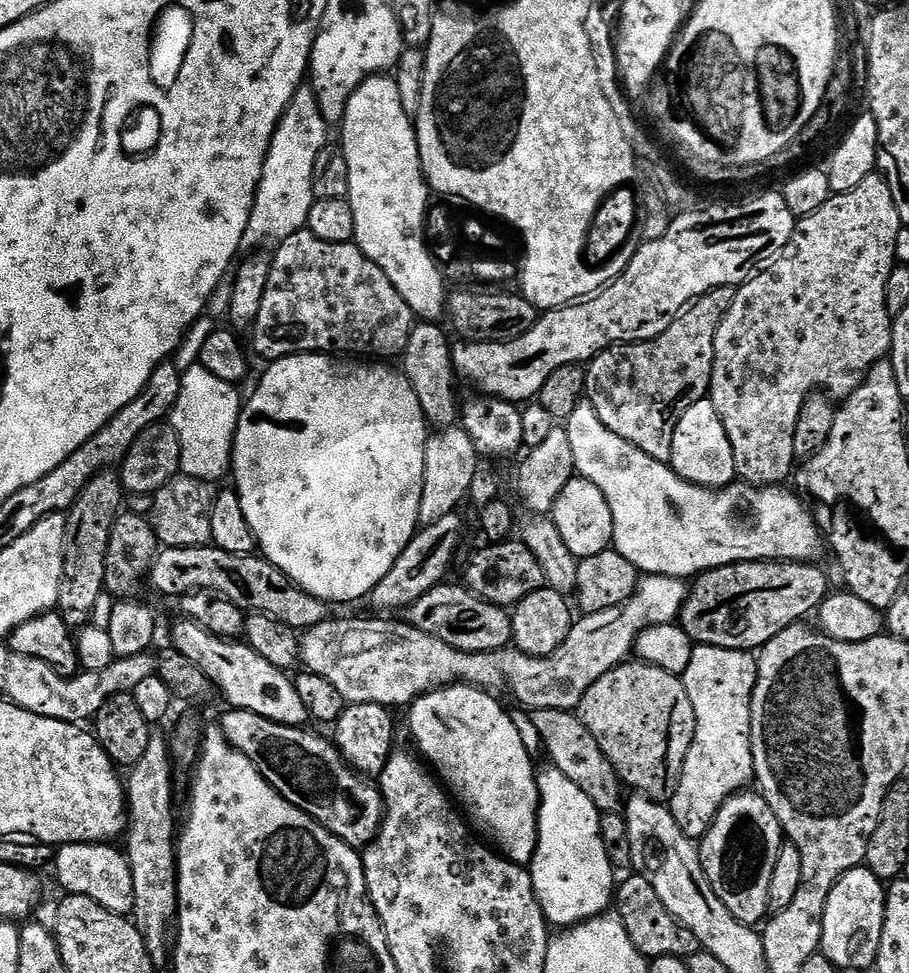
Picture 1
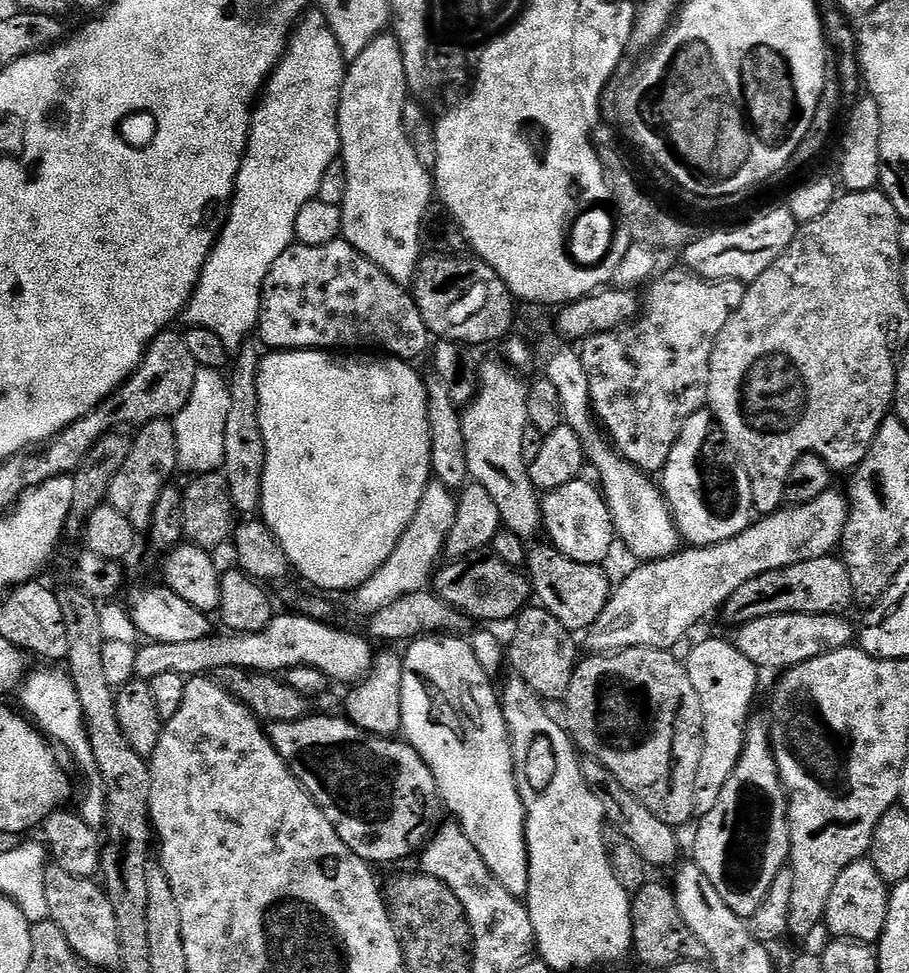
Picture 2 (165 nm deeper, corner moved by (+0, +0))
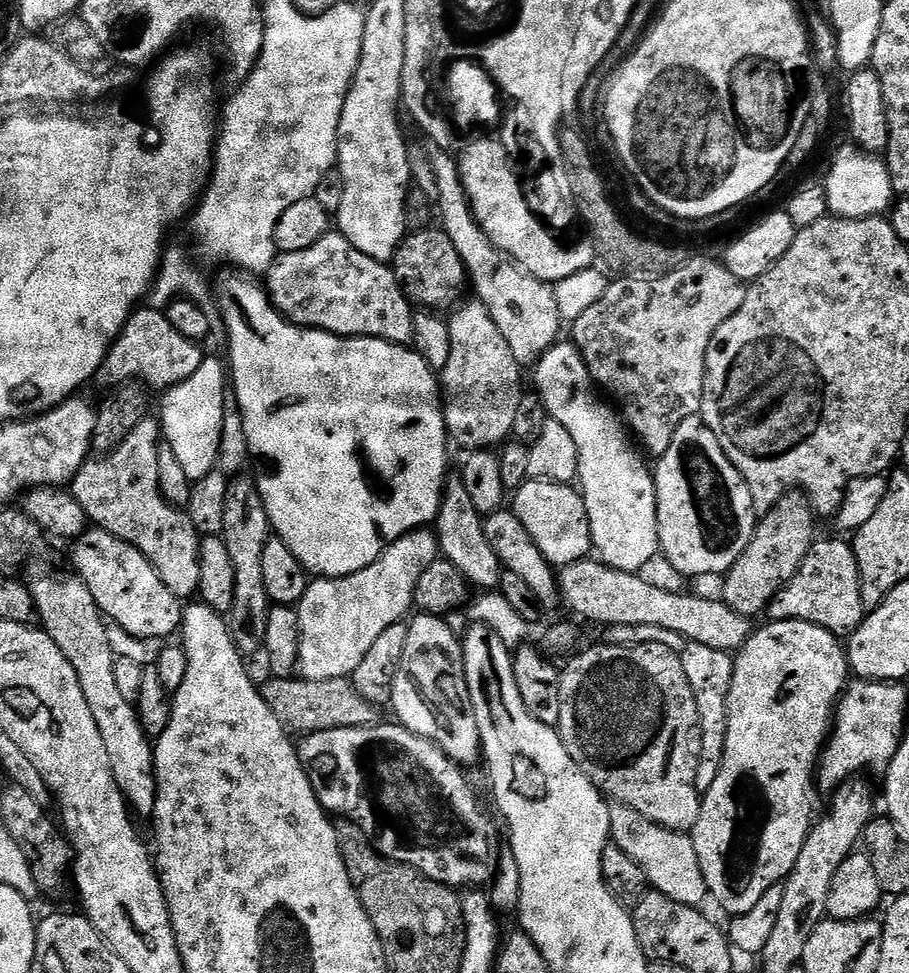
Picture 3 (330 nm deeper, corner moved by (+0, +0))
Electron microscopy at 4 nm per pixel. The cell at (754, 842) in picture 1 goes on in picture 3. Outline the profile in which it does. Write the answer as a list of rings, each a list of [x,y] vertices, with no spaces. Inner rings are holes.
[[[772,620],[765,628],[757,627],[752,637],[738,649],[734,656],[734,674],[732,685],[728,691],[728,729],[724,743],[724,757],[718,770],[718,778],[714,778],[714,786],[703,793],[700,802],[698,822],[690,830],[694,851],[698,853],[698,866],[702,866],[702,874],[706,878],[708,895],[721,904],[725,913],[731,908],[752,909],[762,899],[762,894],[770,890],[770,886],[783,884],[784,879],[794,870],[794,862],[798,862],[798,854],[808,837],[808,831],[817,819],[816,792],[818,793],[818,765],[820,754],[828,743],[830,729],[834,723],[834,709],[844,695],[844,689],[850,683],[850,669],[848,654],[841,637],[835,632],[826,630],[817,624],[802,622],[801,620]]]

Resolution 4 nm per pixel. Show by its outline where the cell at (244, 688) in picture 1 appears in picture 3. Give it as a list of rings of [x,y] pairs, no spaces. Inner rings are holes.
[[[92,526],[87,532],[83,532],[76,540],[71,541],[72,564],[75,575],[94,594],[94,602],[100,608],[101,616],[107,618],[111,623],[122,626],[132,636],[145,642],[160,640],[163,636],[172,636],[181,631],[182,628],[182,600],[181,597],[170,594],[166,590],[166,582],[158,578],[158,570],[150,566],[148,559],[134,546],[122,542],[117,536],[112,536],[106,530]]]

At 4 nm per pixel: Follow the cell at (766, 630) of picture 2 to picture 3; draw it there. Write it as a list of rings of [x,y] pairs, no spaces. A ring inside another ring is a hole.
[[[585,558],[573,564],[563,565],[558,572],[559,595],[563,603],[568,603],[578,615],[592,624],[609,624],[616,628],[665,628],[677,634],[682,634],[694,644],[710,646],[714,650],[732,654],[741,648],[752,637],[754,624],[751,619],[738,610],[730,610],[730,606],[723,599],[707,600],[704,596],[686,596],[683,591],[671,592],[650,586],[650,582],[643,575],[634,572],[623,572],[617,568],[601,562],[596,558]]]

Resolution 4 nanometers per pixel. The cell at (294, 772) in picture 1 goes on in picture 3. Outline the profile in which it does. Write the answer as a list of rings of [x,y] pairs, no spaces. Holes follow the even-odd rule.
[[[391,723],[310,732],[301,739],[304,741],[299,741],[300,761],[314,786],[318,802],[325,812],[333,817],[344,816],[340,818],[358,825],[369,838],[374,837],[380,855],[417,868],[434,882],[453,890],[476,890],[491,885],[498,867],[496,824],[476,797],[464,773],[467,771],[437,744],[414,735],[399,723]]]

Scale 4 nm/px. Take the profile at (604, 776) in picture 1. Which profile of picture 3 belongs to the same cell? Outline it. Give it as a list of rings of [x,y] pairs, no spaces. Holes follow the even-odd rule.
[[[617,802],[609,807],[608,813],[611,843],[630,854],[630,858],[634,858],[634,862],[642,866],[642,874],[646,874],[649,885],[655,891],[691,908],[700,908],[703,900],[709,899],[706,878],[702,874],[702,866],[698,866],[698,853],[694,851],[694,842],[688,832],[663,828],[661,824],[638,814],[638,810]]]

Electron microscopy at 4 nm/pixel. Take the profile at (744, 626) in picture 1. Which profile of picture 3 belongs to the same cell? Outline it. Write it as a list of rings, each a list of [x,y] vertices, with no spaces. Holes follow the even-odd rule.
[[[817,539],[806,554],[798,574],[772,600],[767,615],[772,620],[801,620],[822,626],[837,634],[850,634],[863,622],[866,609],[862,602],[860,567],[851,543],[844,540]]]

